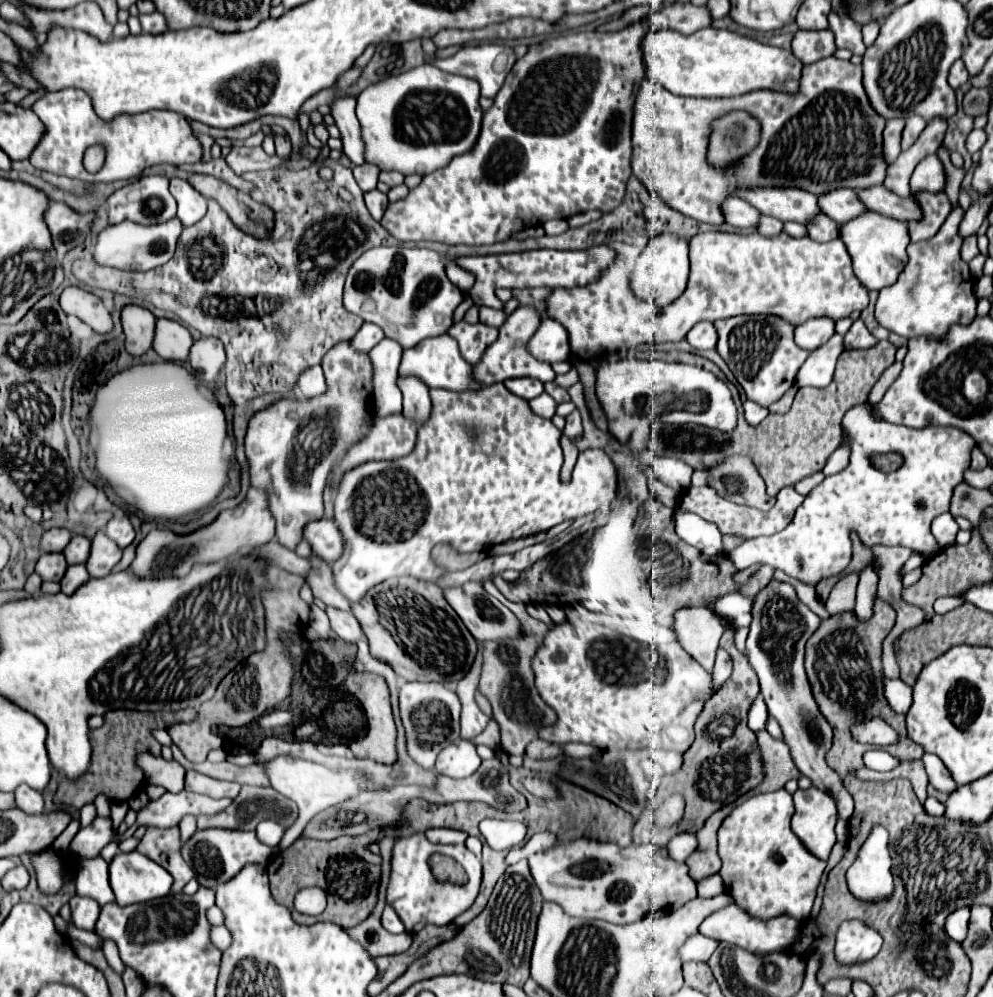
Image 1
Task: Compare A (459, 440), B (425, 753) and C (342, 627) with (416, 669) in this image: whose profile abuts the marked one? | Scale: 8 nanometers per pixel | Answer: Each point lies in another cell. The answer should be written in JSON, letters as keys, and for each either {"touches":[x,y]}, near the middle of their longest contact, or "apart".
{"A":{"touches":[392,577]},"B":{"touches":[426,681]},"C":{"touches":[358,622]}}

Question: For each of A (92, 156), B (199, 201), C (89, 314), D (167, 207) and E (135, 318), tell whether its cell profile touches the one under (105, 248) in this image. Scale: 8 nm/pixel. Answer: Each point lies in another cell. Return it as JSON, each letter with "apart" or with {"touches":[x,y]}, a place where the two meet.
{"A":"apart","B":{"touches":[180,220]},"C":"apart","D":{"touches":[142,223]},"E":"apart"}

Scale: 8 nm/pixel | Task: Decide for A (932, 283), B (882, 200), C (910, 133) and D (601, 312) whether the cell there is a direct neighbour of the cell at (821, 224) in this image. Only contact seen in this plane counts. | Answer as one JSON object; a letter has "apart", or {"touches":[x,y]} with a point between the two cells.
{"A":"apart","B":"apart","C":"apart","D":{"touches":[820,242]}}

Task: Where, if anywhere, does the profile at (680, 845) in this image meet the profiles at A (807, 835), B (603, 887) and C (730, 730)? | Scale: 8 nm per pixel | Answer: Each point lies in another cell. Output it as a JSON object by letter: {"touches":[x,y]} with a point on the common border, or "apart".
{"A":"apart","B":{"touches":[671,858]},"C":{"touches":[685,831]}}

